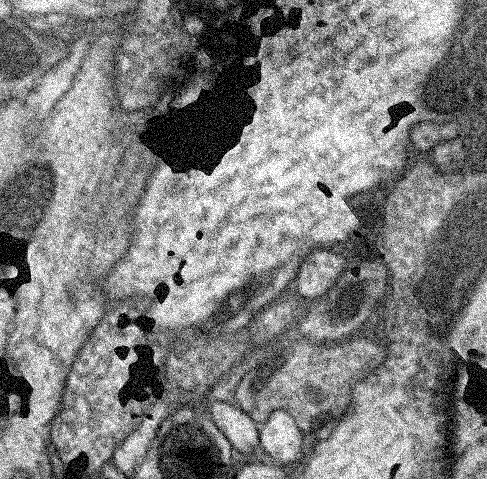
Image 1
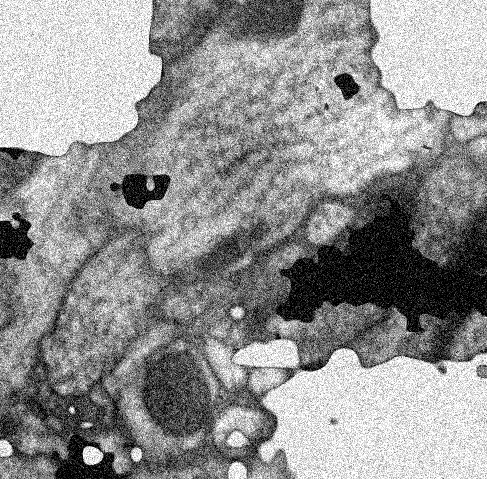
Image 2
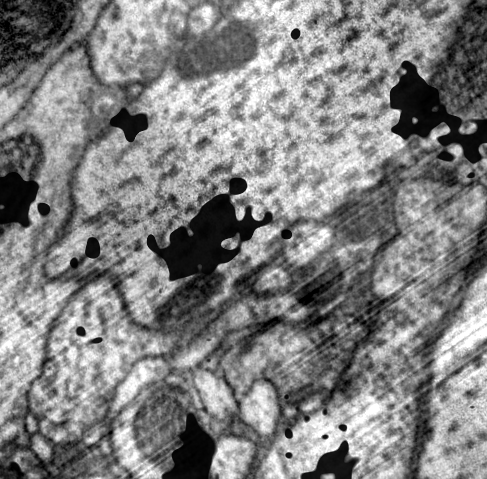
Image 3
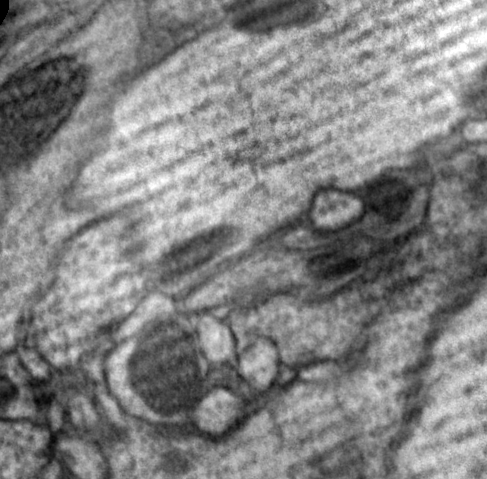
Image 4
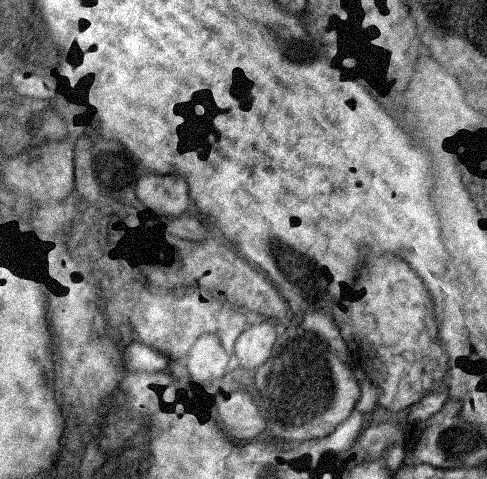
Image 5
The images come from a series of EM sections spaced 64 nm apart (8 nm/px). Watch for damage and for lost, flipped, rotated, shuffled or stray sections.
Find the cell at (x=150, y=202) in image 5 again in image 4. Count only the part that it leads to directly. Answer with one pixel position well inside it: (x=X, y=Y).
(x=332, y=210)

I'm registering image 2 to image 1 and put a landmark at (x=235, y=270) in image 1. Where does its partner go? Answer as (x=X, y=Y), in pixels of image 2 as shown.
(x=245, y=211)

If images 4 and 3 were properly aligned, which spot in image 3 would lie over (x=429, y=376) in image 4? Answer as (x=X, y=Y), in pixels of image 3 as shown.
(x=428, y=387)

